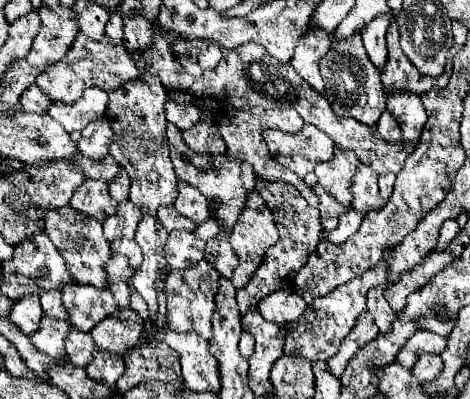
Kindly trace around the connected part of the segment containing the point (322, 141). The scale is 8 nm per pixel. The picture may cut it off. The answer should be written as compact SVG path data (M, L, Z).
M304 126L296 134L286 134L282 130L264 130L264 142L270 154L282 166L288 166L300 178L314 170L322 160L330 160L334 154L334 142L316 126Z

